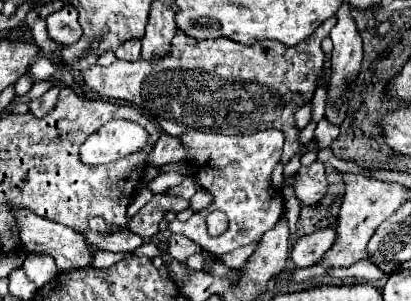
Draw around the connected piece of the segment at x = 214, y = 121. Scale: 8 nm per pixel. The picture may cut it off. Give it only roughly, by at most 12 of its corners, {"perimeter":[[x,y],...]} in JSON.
{"perimeter":[[201,40],[93,66],[83,86],[189,130],[285,134],[325,64],[321,40]]}

